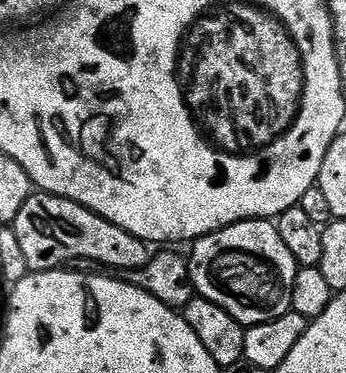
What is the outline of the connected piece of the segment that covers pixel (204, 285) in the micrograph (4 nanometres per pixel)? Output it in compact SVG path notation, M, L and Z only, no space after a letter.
M244 219L241 223L203 235L195 240L191 247L192 284L196 286L197 296L214 301L214 305L222 305L222 309L226 309L230 317L243 323L245 328L258 325L262 321L274 321L274 317L282 317L292 310L294 277L298 268L294 257L290 257L290 249L286 249L275 222L266 219Z

